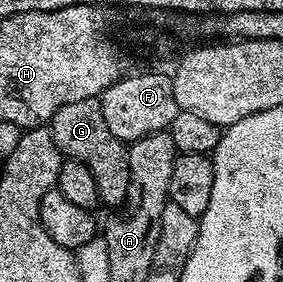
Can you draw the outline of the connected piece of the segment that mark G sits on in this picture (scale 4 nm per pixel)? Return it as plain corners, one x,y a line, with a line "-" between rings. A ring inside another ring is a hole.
98,98
79,99
77,103
67,103
59,107
51,122
51,132
61,154
74,161
82,161
91,171
91,175
95,175
102,206
120,207
125,204
129,186
127,145
111,135
111,130
103,119
103,107

